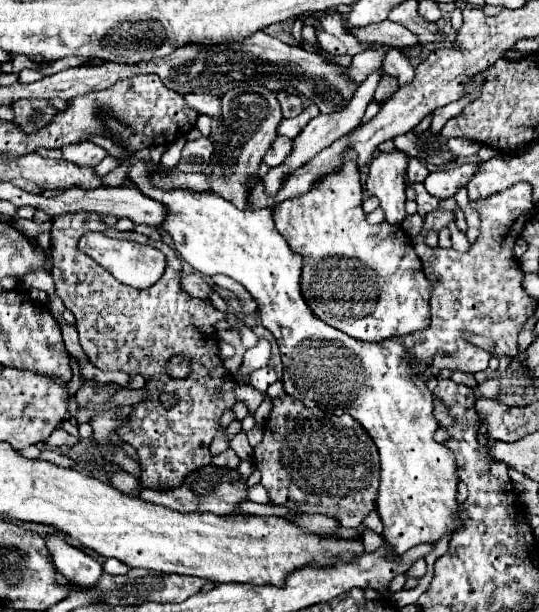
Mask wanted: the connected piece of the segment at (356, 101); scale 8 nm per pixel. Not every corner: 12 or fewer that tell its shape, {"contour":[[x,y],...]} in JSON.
{"contour":[[379,70],[357,86],[339,112],[319,114],[293,140],[281,166],[263,176],[277,194],[283,176],[361,124],[381,80]]}

